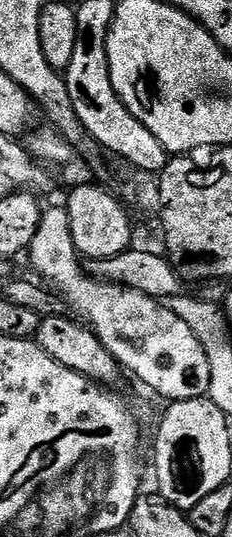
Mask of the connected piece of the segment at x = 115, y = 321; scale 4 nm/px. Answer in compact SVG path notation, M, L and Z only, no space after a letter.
M64 205L53 206L50 210L48 207L42 213L39 232L35 232L35 240L29 245L28 253L30 264L37 269L36 277L44 280L56 293L60 294L67 303L68 309L74 310L72 311L74 315L79 314L77 316L95 332L103 348L111 352L111 356L117 361L122 371L129 373L130 370L143 385L150 386L159 397L165 398L166 403L195 400L208 395L211 388L211 364L207 364L207 352L203 352L203 344L199 344L195 332L191 332L186 322L179 320L179 316L175 316L175 312L171 312L171 308L164 301L115 282L103 282L100 278L90 278L85 273L82 259L73 243L69 212Z

